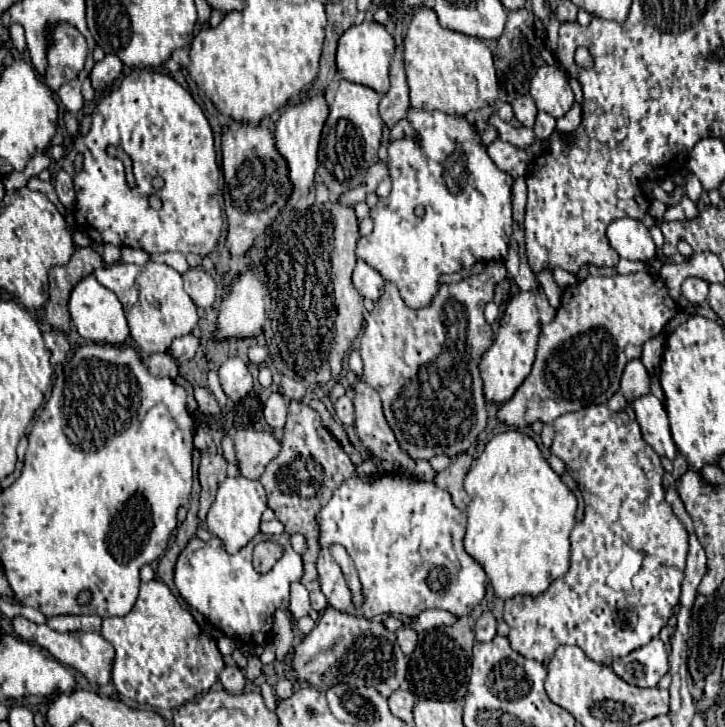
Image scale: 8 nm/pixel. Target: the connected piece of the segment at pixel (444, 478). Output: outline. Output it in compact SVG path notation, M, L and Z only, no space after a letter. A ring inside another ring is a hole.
M460 454L452 460L452 464L444 472L438 472L438 476L434 480L440 488L450 492L454 506L462 512L468 508L468 496L466 496L462 484L464 484L464 478L466 478L470 466L472 466L472 456L470 454Z

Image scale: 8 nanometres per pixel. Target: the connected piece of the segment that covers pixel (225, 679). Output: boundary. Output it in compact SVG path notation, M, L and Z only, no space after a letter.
M226 666L220 674L220 682L226 692L230 694L240 694L244 688L244 674L240 672L238 666Z

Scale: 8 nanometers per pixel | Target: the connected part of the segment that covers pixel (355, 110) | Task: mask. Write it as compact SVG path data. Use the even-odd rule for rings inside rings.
M340 80L334 104L326 118L320 150L318 150L318 178L326 184L332 198L340 198L344 190L352 190L352 186L360 186L366 170L378 162L378 148L382 138L382 120L378 114L380 96L360 84L352 84L348 80Z

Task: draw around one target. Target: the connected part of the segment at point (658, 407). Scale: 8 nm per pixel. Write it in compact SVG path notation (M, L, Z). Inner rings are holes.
M646 394L644 398L636 398L632 406L636 410L636 420L642 428L644 440L654 448L658 456L666 456L668 460L674 460L678 450L670 436L668 414L662 402L654 394Z

